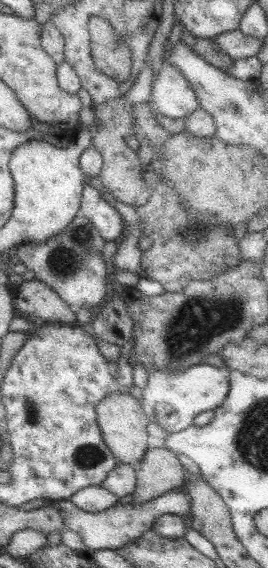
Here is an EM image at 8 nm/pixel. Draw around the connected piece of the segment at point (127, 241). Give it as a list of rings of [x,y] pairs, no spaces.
[[[108,194],[105,196],[105,200],[121,215],[126,225],[125,234],[118,240],[119,244],[112,256],[111,263],[114,263],[118,269],[139,273],[140,257],[143,251],[138,248],[138,238],[141,235],[136,208],[122,203]]]

